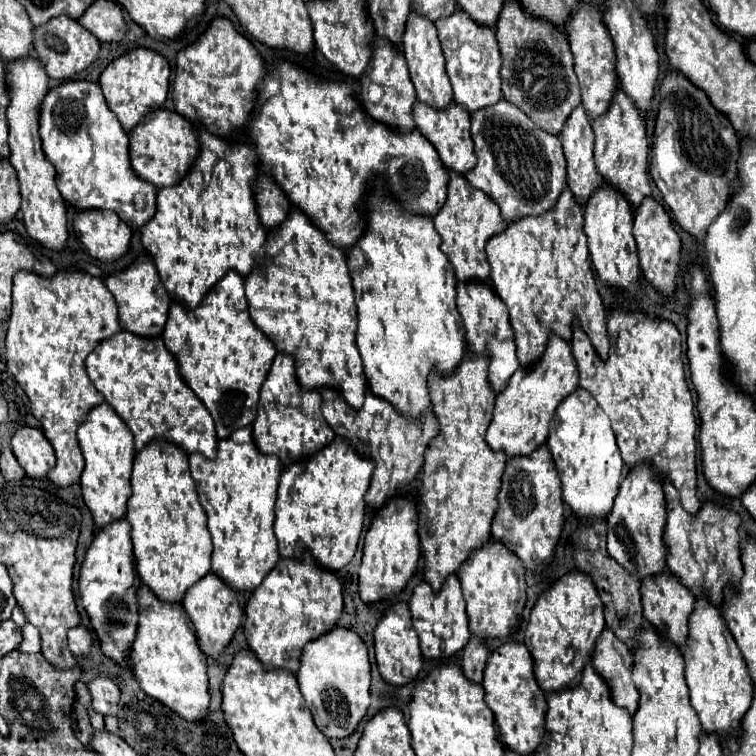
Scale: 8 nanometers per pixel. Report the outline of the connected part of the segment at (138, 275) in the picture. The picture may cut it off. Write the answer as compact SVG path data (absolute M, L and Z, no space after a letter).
M140 255L128 269L110 275L106 281L106 287L110 289L120 315L122 329L136 333L138 337L160 337L162 327L166 323L166 315L170 309L170 297L166 295L166 289L160 283L160 275L156 271L156 265L148 255Z

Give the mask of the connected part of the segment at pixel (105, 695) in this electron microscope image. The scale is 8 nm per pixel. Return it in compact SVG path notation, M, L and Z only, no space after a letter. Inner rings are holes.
M96 677L94 681L88 683L88 691L92 695L92 709L96 713L100 713L102 717L116 715L120 691L118 691L118 687L116 687L116 683L112 679Z

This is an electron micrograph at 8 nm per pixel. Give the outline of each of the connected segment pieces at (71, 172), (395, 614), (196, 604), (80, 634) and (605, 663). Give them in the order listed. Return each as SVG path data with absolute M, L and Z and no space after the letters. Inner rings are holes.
M66 81L48 89L40 105L40 139L46 159L56 169L56 185L64 201L76 209L110 209L130 227L142 227L154 217L158 189L132 171L128 157L128 135L120 121L108 109L102 89L90 81Z
M398 603L398 605L390 607L380 617L380 623L374 631L374 639L376 639L376 665L386 683L402 687L402 685L408 685L412 679L416 679L416 675L422 669L424 659L420 653L418 635L412 627L412 615L410 615L410 609L406 603Z
M208 573L206 579L200 579L196 585L192 585L186 591L182 607L186 609L186 615L190 617L190 621L194 625L194 633L196 633L200 651L206 657L218 661L242 621L242 607L238 609L238 595L230 587L226 587L226 583L222 583L212 573Z
M74 627L74 629L68 631L68 649L72 651L74 657L86 655L92 645L94 645L94 639L92 639L92 635L90 635L88 629Z
M604 629L596 643L596 651L592 657L592 665L606 679L606 685L610 687L610 697L614 703L622 709L628 709L630 715L638 709L640 693L632 681L632 653L628 647L618 641L618 637Z

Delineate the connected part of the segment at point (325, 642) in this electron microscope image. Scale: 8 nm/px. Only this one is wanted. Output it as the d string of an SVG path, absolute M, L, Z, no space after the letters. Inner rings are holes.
M334 627L328 635L310 641L296 679L316 727L328 739L344 739L356 731L370 707L370 661L364 641L354 631Z

